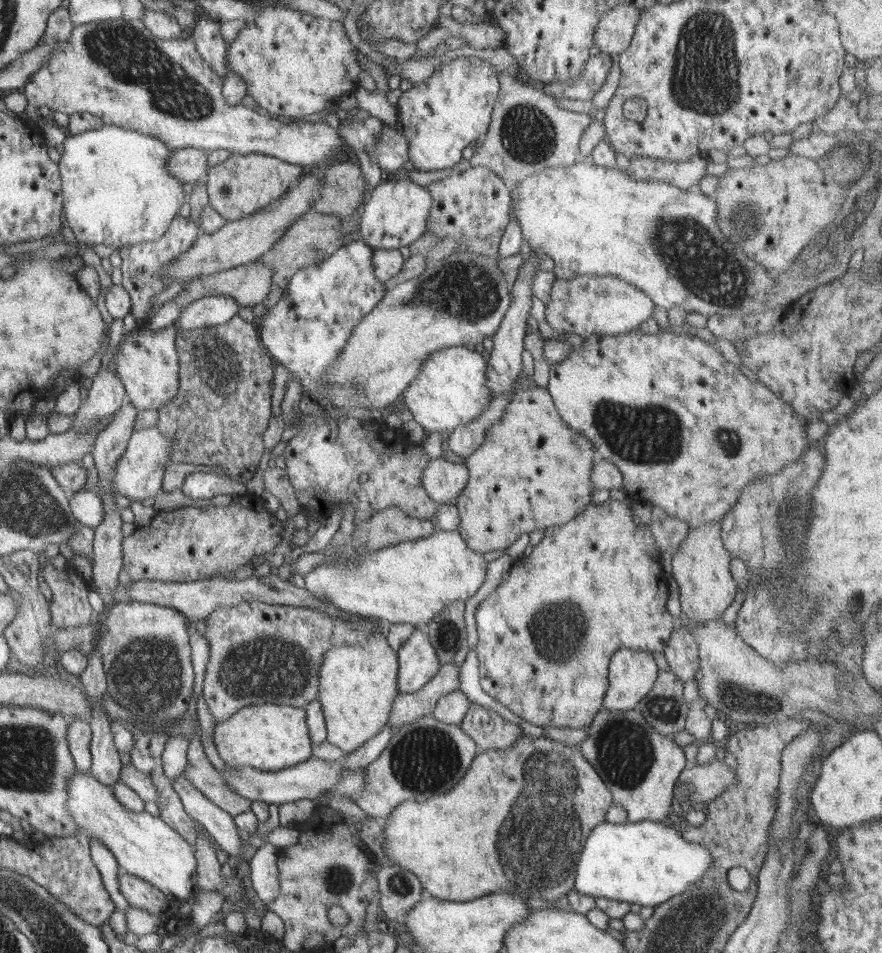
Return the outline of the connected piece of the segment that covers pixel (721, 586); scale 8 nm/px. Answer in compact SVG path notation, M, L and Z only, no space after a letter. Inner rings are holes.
M722 520L707 522L698 528L692 528L672 558L672 575L680 588L682 614L695 622L704 623L723 617L725 610L734 602L734 596L736 596L737 584L733 580L730 570L732 556L724 546L721 523Z

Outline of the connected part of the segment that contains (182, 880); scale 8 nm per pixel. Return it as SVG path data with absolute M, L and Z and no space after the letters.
M77 769L68 779L66 792L66 812L82 828L81 833L100 840L128 874L146 880L169 898L193 901L202 890L197 884L195 848L166 822L162 822L162 818L151 816L146 811L134 813L126 809L113 794L113 788L98 782L92 774L80 773Z

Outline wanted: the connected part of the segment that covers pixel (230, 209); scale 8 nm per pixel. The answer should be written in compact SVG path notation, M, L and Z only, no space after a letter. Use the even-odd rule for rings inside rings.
M258 152L252 154L234 153L226 160L209 167L206 176L210 206L226 220L235 221L254 214L267 204L278 200L293 184L300 180L308 169L302 165L284 162L276 156Z

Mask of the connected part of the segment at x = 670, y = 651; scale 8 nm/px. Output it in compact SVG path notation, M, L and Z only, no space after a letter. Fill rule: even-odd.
M682 627L671 634L664 655L669 670L683 682L697 676L700 668L699 644L688 629Z

